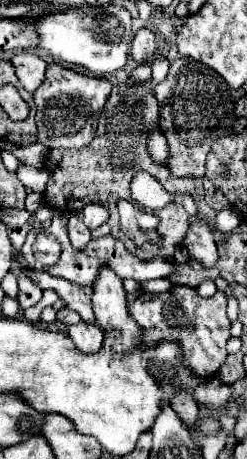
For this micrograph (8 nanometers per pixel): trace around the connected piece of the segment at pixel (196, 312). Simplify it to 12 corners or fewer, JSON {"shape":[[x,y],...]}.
{"shape":[[193,287],[139,297],[129,313],[143,347],[183,349],[195,375],[227,359],[227,295]]}

